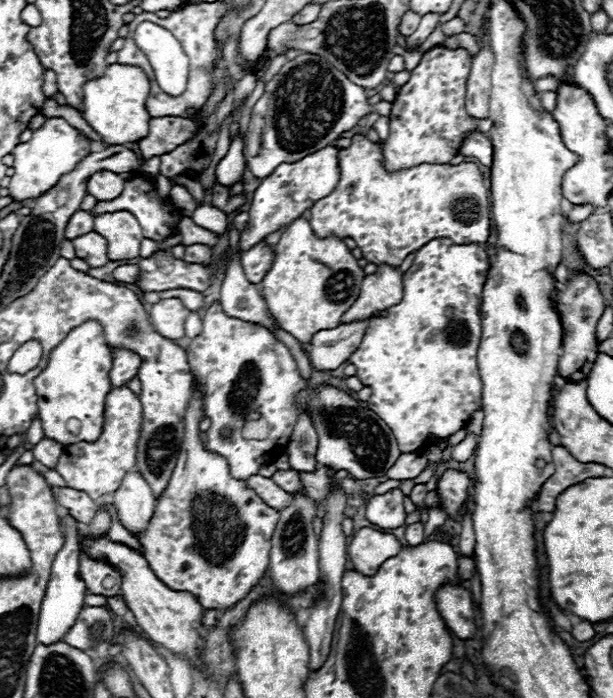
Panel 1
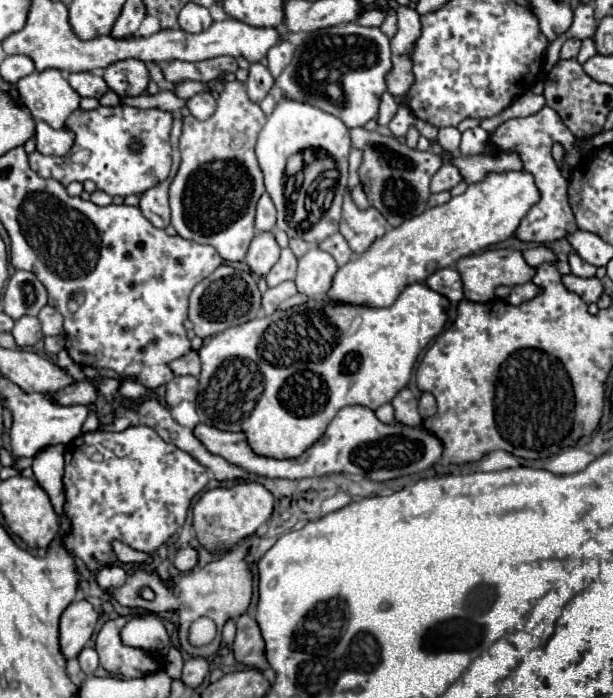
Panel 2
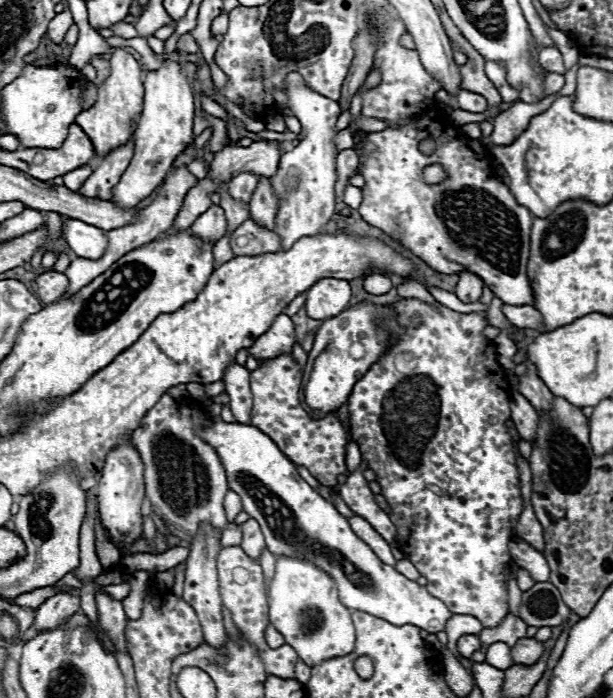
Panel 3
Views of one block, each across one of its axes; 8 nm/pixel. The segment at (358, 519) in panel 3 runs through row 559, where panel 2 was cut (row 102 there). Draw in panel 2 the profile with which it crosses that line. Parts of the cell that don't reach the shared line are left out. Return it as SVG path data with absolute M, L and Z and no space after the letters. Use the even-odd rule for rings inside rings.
M384 92L380 98L380 110L378 110L378 126L388 126L388 122L394 118L396 114L396 102L392 98L390 92Z

